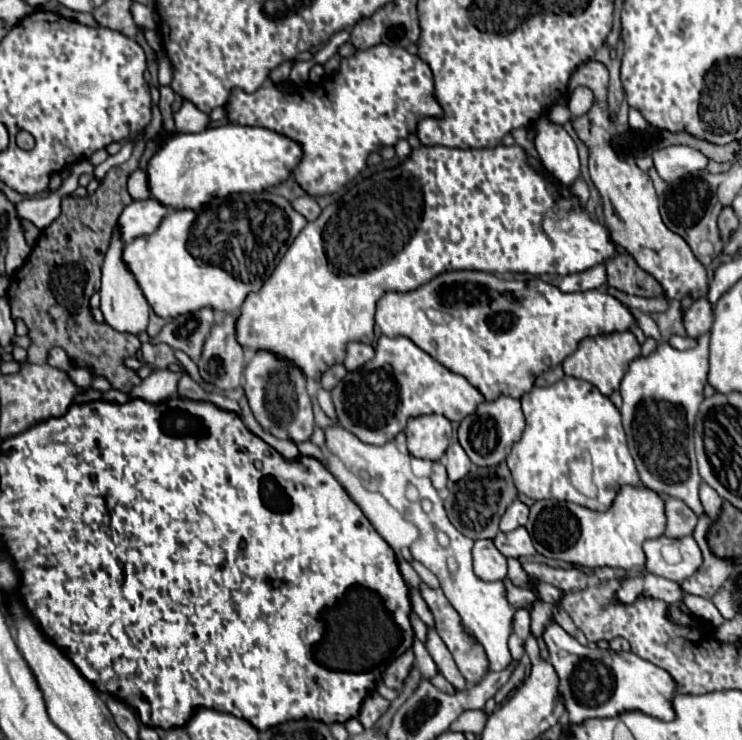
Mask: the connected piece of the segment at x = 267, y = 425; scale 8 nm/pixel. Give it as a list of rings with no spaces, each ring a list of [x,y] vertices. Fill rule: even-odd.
[[[257,350],[245,368],[243,390],[257,422],[277,438],[305,442],[313,432],[313,408],[307,394],[307,376],[289,360],[275,356],[269,350]]]

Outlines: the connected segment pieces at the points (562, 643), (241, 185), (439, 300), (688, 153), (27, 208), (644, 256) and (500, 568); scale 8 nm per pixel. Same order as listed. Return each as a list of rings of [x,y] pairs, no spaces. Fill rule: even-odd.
[[[553,620],[543,632],[543,640],[549,646],[549,662],[559,676],[559,694],[571,724],[581,724],[583,720],[591,718],[609,718],[621,714],[623,710],[641,710],[665,722],[675,718],[675,712],[671,710],[675,680],[663,668],[639,658],[633,652],[583,646]]]
[[[239,124],[211,126],[197,134],[173,134],[147,164],[149,188],[151,188],[151,194],[163,206],[197,210],[209,200],[223,198],[233,192],[263,192],[271,186],[279,186],[291,176],[291,172],[297,168],[301,158],[303,158],[303,148],[299,142],[279,132],[273,132],[269,128],[239,126]]]
[[[455,270],[439,274],[437,278],[413,292],[387,292],[377,302],[375,324],[385,336],[405,336],[413,340],[421,350],[433,356],[447,370],[467,378],[467,382],[475,386],[485,400],[491,400],[499,394],[511,394],[513,398],[521,398],[527,390],[531,390],[535,378],[541,376],[545,370],[559,366],[563,358],[575,350],[579,340],[583,340],[585,336],[629,330],[633,324],[633,316],[627,306],[623,306],[605,290],[561,292],[557,286],[547,284],[539,278],[525,280],[491,272]],[[429,308],[451,316],[451,320],[445,324],[431,322],[427,318]]]
[[[677,144],[657,150],[653,154],[653,162],[659,176],[667,182],[673,182],[689,172],[703,170],[707,166],[707,156],[703,156],[699,150]]]
[[[59,190],[45,198],[25,198],[15,204],[17,214],[31,220],[39,230],[45,230],[61,214],[61,198],[67,192]]]
[[[589,60],[581,64],[569,80],[569,88],[587,86],[595,94],[595,106],[585,116],[573,118],[573,126],[579,138],[589,146],[589,172],[593,184],[597,186],[603,198],[605,228],[609,232],[609,240],[615,246],[625,248],[643,270],[653,274],[661,282],[669,298],[681,300],[685,294],[691,294],[695,300],[699,298],[699,294],[707,294],[707,286],[709,286],[707,272],[703,264],[693,256],[689,244],[663,224],[651,178],[645,172],[641,172],[637,166],[629,166],[625,160],[619,160],[617,154],[611,150],[609,146],[611,134],[607,132],[611,120],[607,116],[607,106],[605,106],[607,84],[609,84],[609,70],[603,62],[597,60]]]
[[[475,540],[473,546],[473,568],[479,578],[485,582],[505,580],[507,576],[507,558],[495,548],[493,540]]]

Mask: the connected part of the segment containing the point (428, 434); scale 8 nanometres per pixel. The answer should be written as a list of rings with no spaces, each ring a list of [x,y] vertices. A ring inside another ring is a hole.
[[[441,414],[411,418],[405,428],[405,436],[407,448],[415,458],[439,460],[449,446],[451,422]]]

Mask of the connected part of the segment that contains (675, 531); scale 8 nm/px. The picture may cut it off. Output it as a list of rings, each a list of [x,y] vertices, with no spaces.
[[[665,498],[665,506],[667,506],[667,528],[665,528],[665,536],[667,538],[683,538],[683,536],[691,536],[695,526],[697,526],[697,516],[693,516],[693,510],[681,502],[679,498]]]

